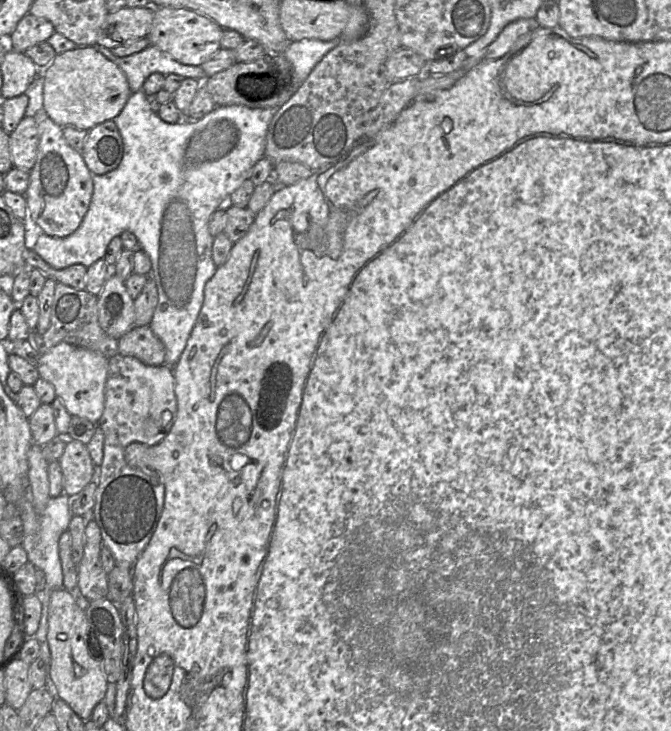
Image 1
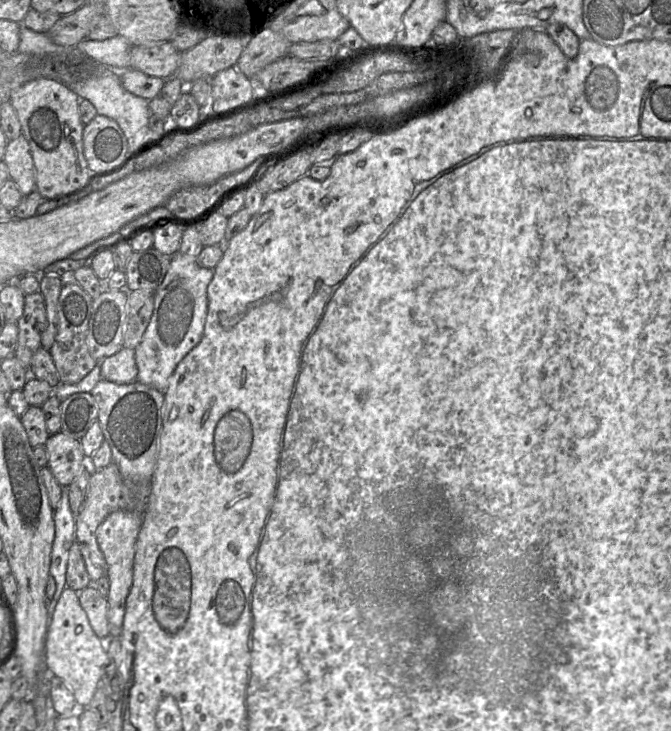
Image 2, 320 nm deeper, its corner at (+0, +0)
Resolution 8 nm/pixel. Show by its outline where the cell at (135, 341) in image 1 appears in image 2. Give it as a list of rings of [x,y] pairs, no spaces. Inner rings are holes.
[[[123,347],[117,353],[99,362],[99,366],[101,379],[117,384],[129,384],[138,381],[134,349]]]

